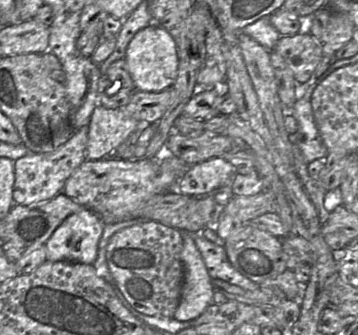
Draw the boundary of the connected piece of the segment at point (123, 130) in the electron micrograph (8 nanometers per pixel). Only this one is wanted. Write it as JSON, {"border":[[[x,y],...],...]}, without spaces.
{"border":[[[95,107],[88,125],[87,160],[109,157],[139,128],[139,122],[124,108]]]}

